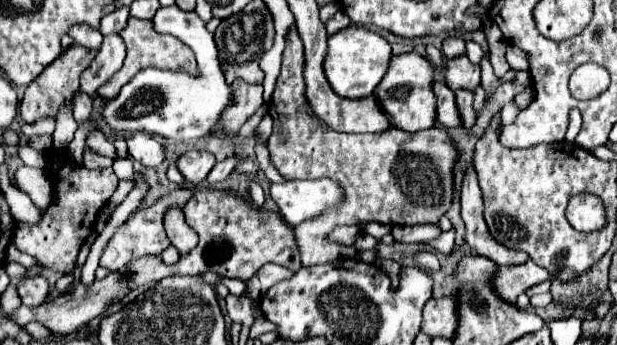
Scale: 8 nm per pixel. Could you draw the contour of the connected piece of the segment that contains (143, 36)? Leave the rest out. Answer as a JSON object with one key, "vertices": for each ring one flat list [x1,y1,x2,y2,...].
{"vertices":[[131,17,127,21,127,27,119,33,119,37,125,41,127,45,127,57,125,57,125,63,123,67,101,87,101,91,97,93,99,97,105,97,105,99,113,99,119,95,121,87,141,69,147,69,147,67,155,67,155,69,165,69,165,71,185,71,185,73,191,73,195,75,197,73,197,63,195,63,195,55,193,51,181,43,177,37,173,35,161,35,153,29,153,21,149,19,137,19,137,17]]}

